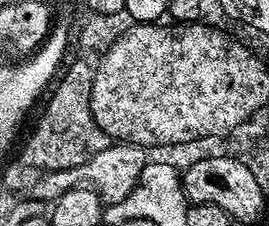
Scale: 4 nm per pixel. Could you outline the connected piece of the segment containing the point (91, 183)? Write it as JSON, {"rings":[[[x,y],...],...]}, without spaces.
{"rings":[[[115,142],[105,151],[100,151],[86,163],[68,170],[41,172],[39,177],[30,187],[31,200],[38,203],[47,201],[53,203],[68,190],[78,188],[91,189],[102,200],[105,206],[118,204],[122,198],[129,195],[130,191],[139,181],[142,169],[148,162],[147,150],[133,143]]]}

